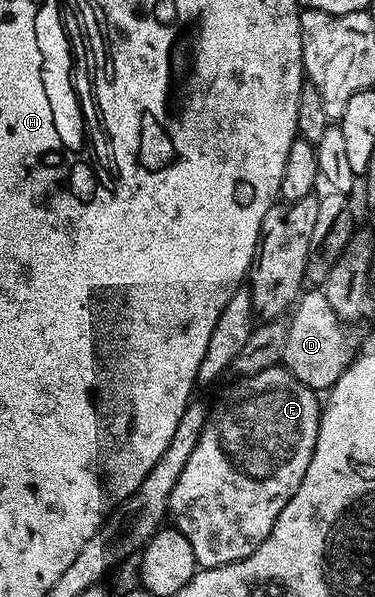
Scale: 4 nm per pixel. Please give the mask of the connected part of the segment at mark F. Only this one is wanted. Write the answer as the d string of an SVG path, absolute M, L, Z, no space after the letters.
M285 366L264 368L237 381L215 406L209 407L200 440L196 440L192 456L188 456L188 464L184 464L184 472L180 472L180 480L176 480L170 497L169 521L192 544L192 552L202 568L244 560L244 556L252 556L264 544L280 512L284 512L284 504L296 496L318 439L319 395L300 384Z

